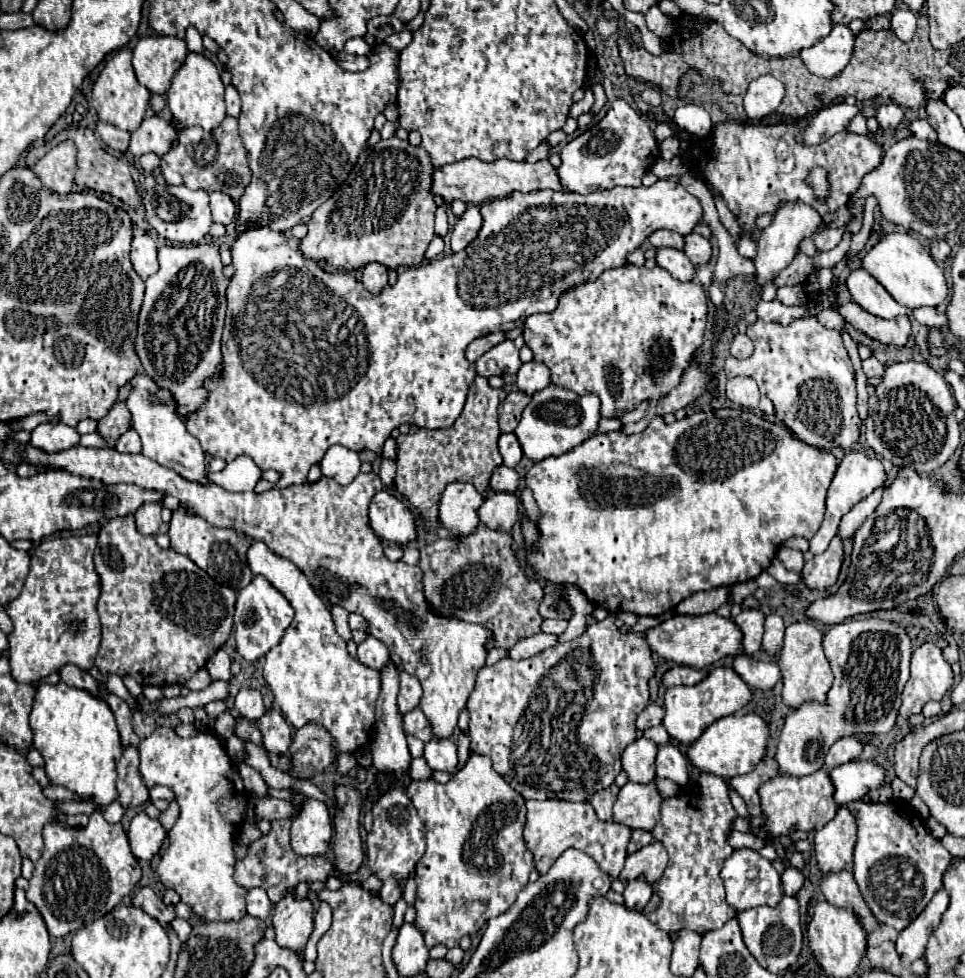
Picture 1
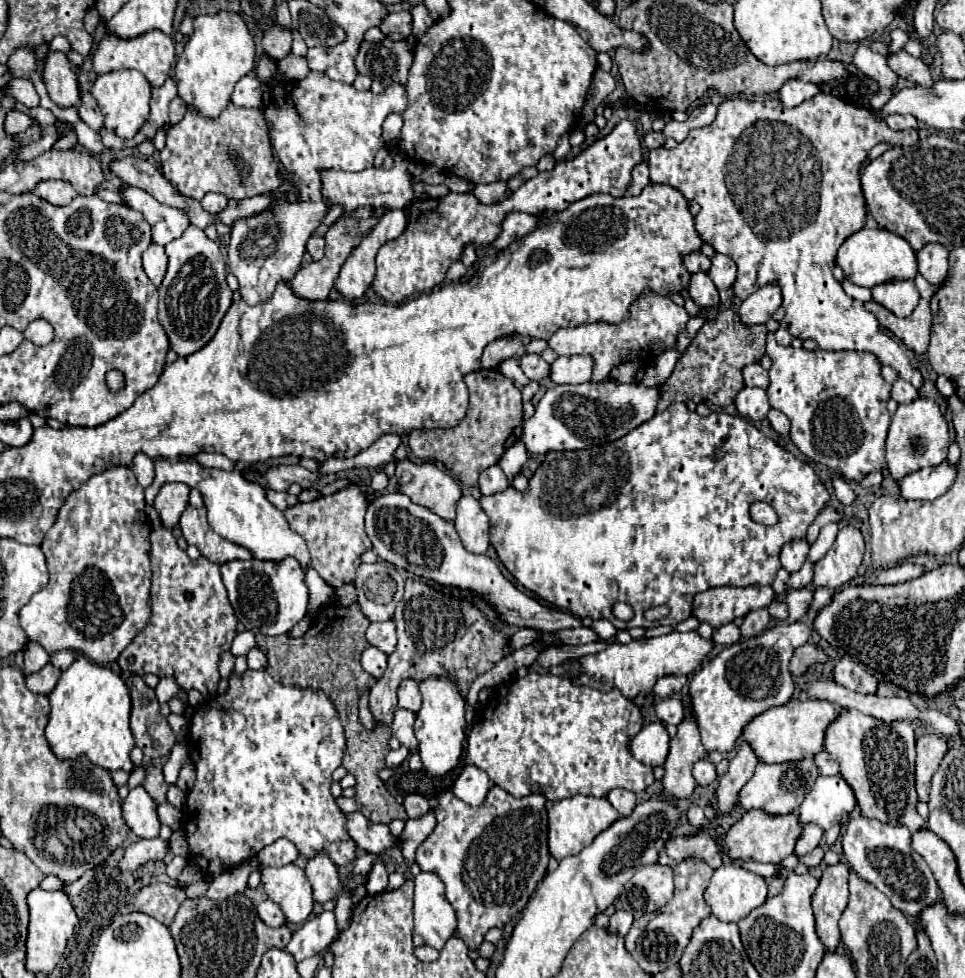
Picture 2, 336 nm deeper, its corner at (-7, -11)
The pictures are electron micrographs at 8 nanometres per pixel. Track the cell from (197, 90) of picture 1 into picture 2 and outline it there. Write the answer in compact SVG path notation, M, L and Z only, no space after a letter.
M235 12L197 16L193 24L195 32L185 44L185 50L175 64L175 84L179 96L185 100L189 108L199 112L203 118L215 120L231 102L235 84L253 70L255 44L243 18Z

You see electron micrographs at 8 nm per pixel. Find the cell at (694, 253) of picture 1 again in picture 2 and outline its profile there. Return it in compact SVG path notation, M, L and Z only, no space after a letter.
M715 252L707 274L717 288L731 288L735 282L735 276L737 276L737 266L733 264L733 260L729 260L729 256Z

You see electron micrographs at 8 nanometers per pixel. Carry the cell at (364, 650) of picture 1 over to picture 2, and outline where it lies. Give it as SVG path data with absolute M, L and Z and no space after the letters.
M367 648L365 652L363 652L363 656L361 656L361 666L363 666L363 670L367 672L367 674L371 674L373 678L381 678L383 676L383 672L385 672L385 668L387 668L387 656L381 652L381 650L377 650L377 648Z

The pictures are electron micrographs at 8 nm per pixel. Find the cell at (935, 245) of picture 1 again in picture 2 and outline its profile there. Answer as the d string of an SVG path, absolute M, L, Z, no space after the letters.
M927 244L921 252L917 252L919 274L929 284L941 284L949 272L949 252L941 244Z

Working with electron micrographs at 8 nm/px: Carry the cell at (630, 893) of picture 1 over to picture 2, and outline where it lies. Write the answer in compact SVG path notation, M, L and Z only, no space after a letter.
M617 910L613 916L611 916L611 922L609 922L609 928L611 932L617 932L621 936L625 936L629 932L633 924L633 914L631 912L625 912L625 910Z

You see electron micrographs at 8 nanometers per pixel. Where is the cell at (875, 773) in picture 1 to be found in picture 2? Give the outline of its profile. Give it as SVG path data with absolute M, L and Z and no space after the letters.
M819 776L799 806L799 820L801 824L815 822L823 830L829 830L833 824L847 820L855 806L855 792L843 776Z

